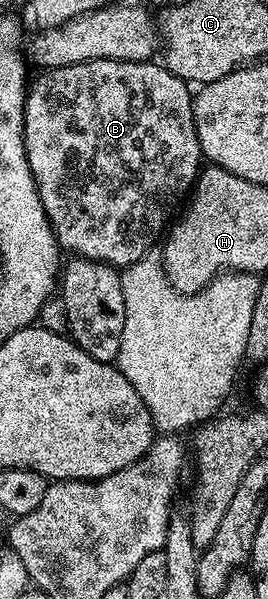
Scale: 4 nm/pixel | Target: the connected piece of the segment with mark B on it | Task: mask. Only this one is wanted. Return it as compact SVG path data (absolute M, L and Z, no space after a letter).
M154 60L88 63L82 66L81 71L47 71L39 76L43 77L36 81L34 78L27 90L23 112L23 142L29 171L33 173L33 179L37 183L37 191L41 195L41 203L45 207L45 215L51 224L56 243L64 254L84 257L90 261L104 261L106 265L126 267L137 263L152 252L151 244L155 240L158 242L161 234L168 228L167 216L170 215L171 208L175 204L178 206L190 194L204 160L193 119L193 93L192 90L187 90L190 89L188 82L182 81L177 75L170 73L166 65Z

